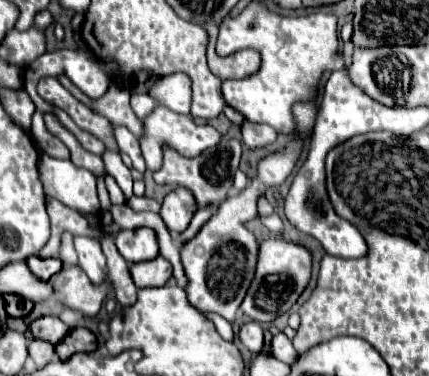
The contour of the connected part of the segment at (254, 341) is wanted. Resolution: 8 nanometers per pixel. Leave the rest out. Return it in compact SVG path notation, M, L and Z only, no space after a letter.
M247 322L241 326L239 338L253 354L257 354L263 346L263 328L257 322Z

